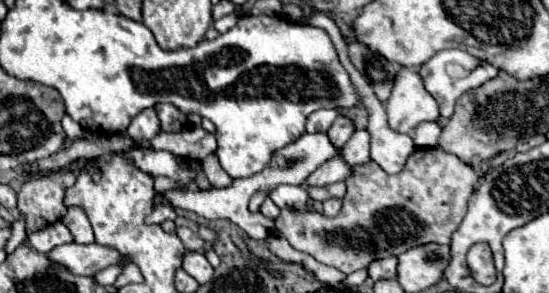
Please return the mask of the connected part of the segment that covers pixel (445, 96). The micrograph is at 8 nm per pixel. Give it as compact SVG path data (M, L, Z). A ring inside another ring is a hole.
M443 49L439 51L435 57L431 57L431 61L423 63L419 69L425 89L435 97L435 101L439 103L439 111L441 117L451 117L453 115L453 105L455 101L469 89L475 89L479 85L483 85L485 81L493 79L499 71L493 65L487 65L483 61L479 61L477 57L471 57L469 53L463 53L459 49Z

